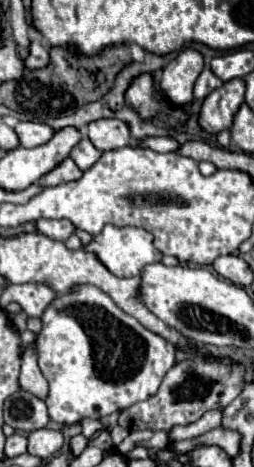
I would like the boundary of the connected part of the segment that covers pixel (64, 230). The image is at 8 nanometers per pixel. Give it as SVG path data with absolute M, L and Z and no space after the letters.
M38 219L38 231L50 239L66 241L74 233L74 225L68 219Z

